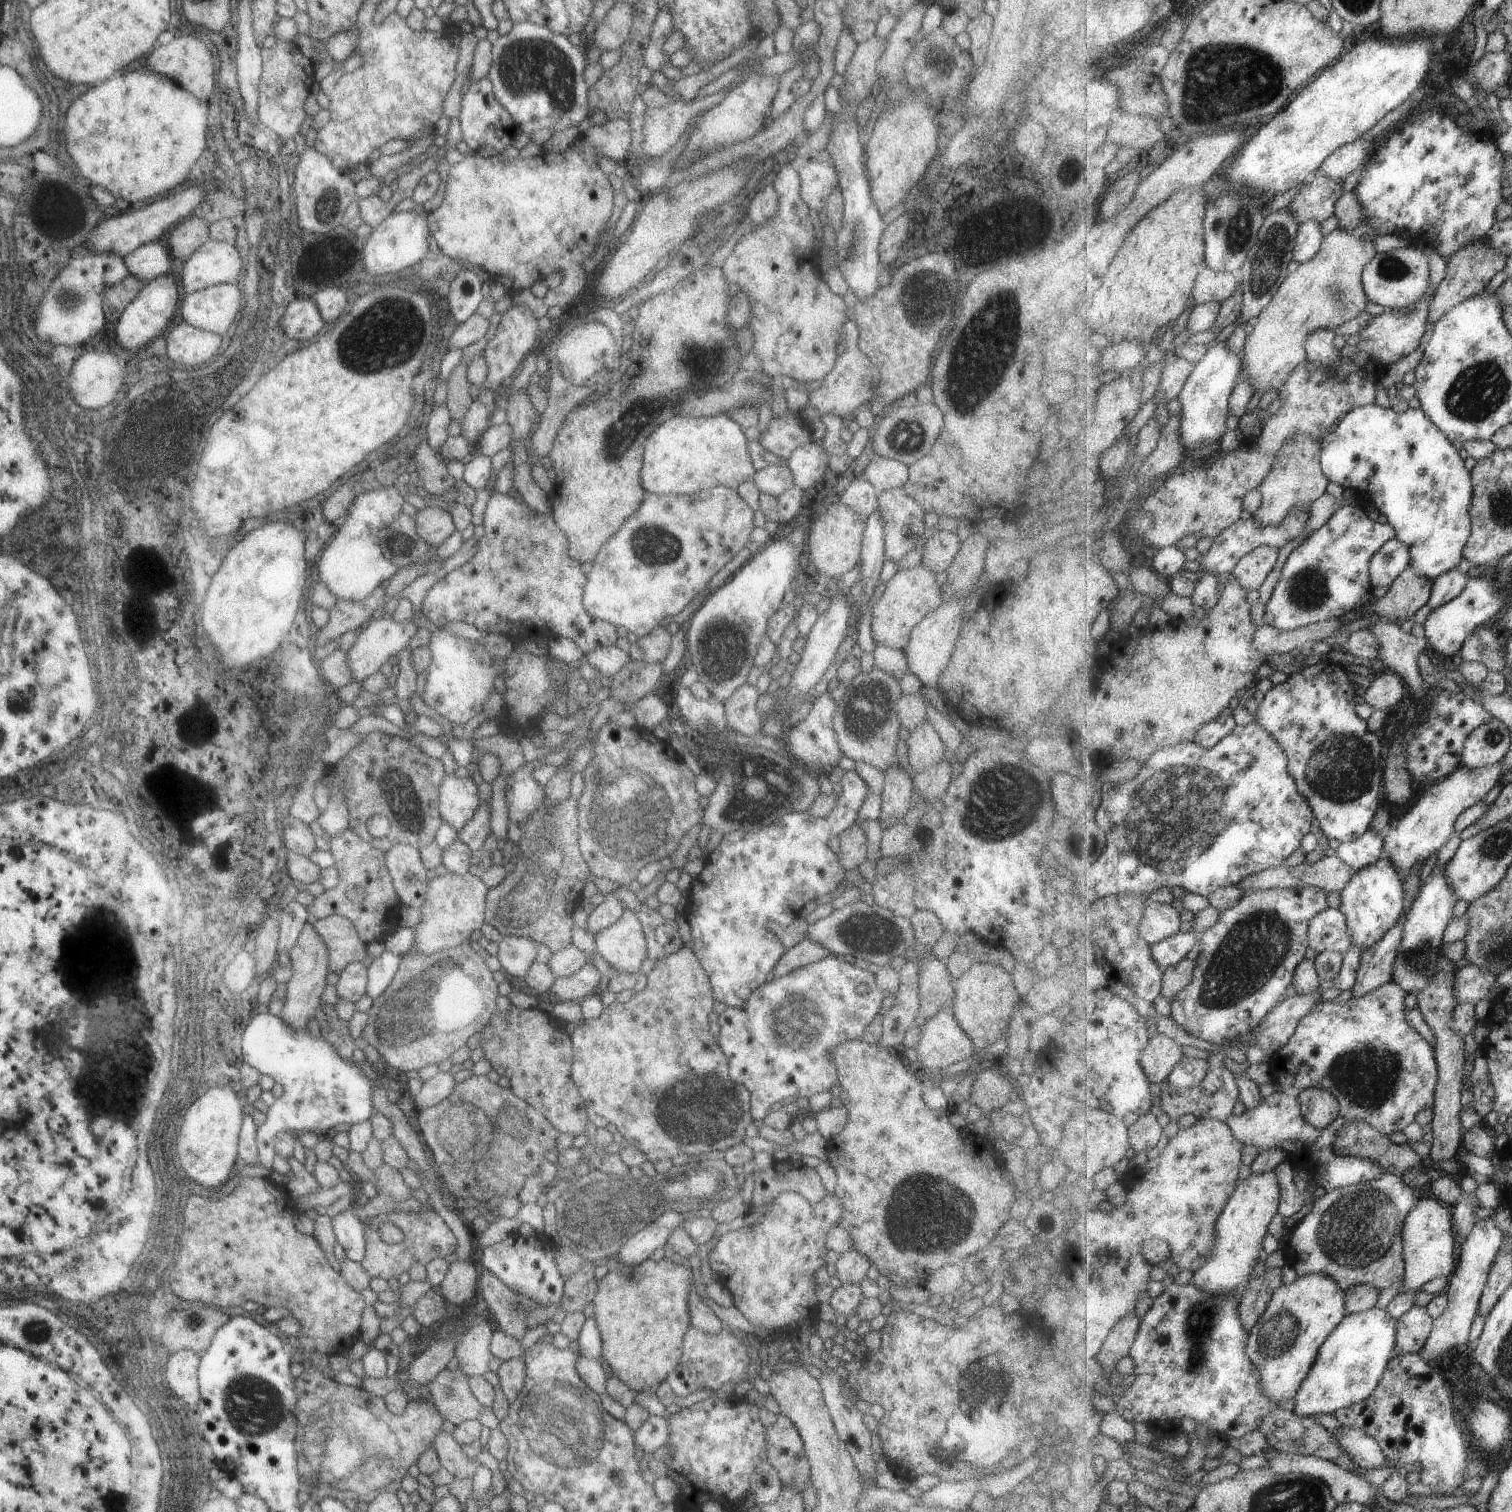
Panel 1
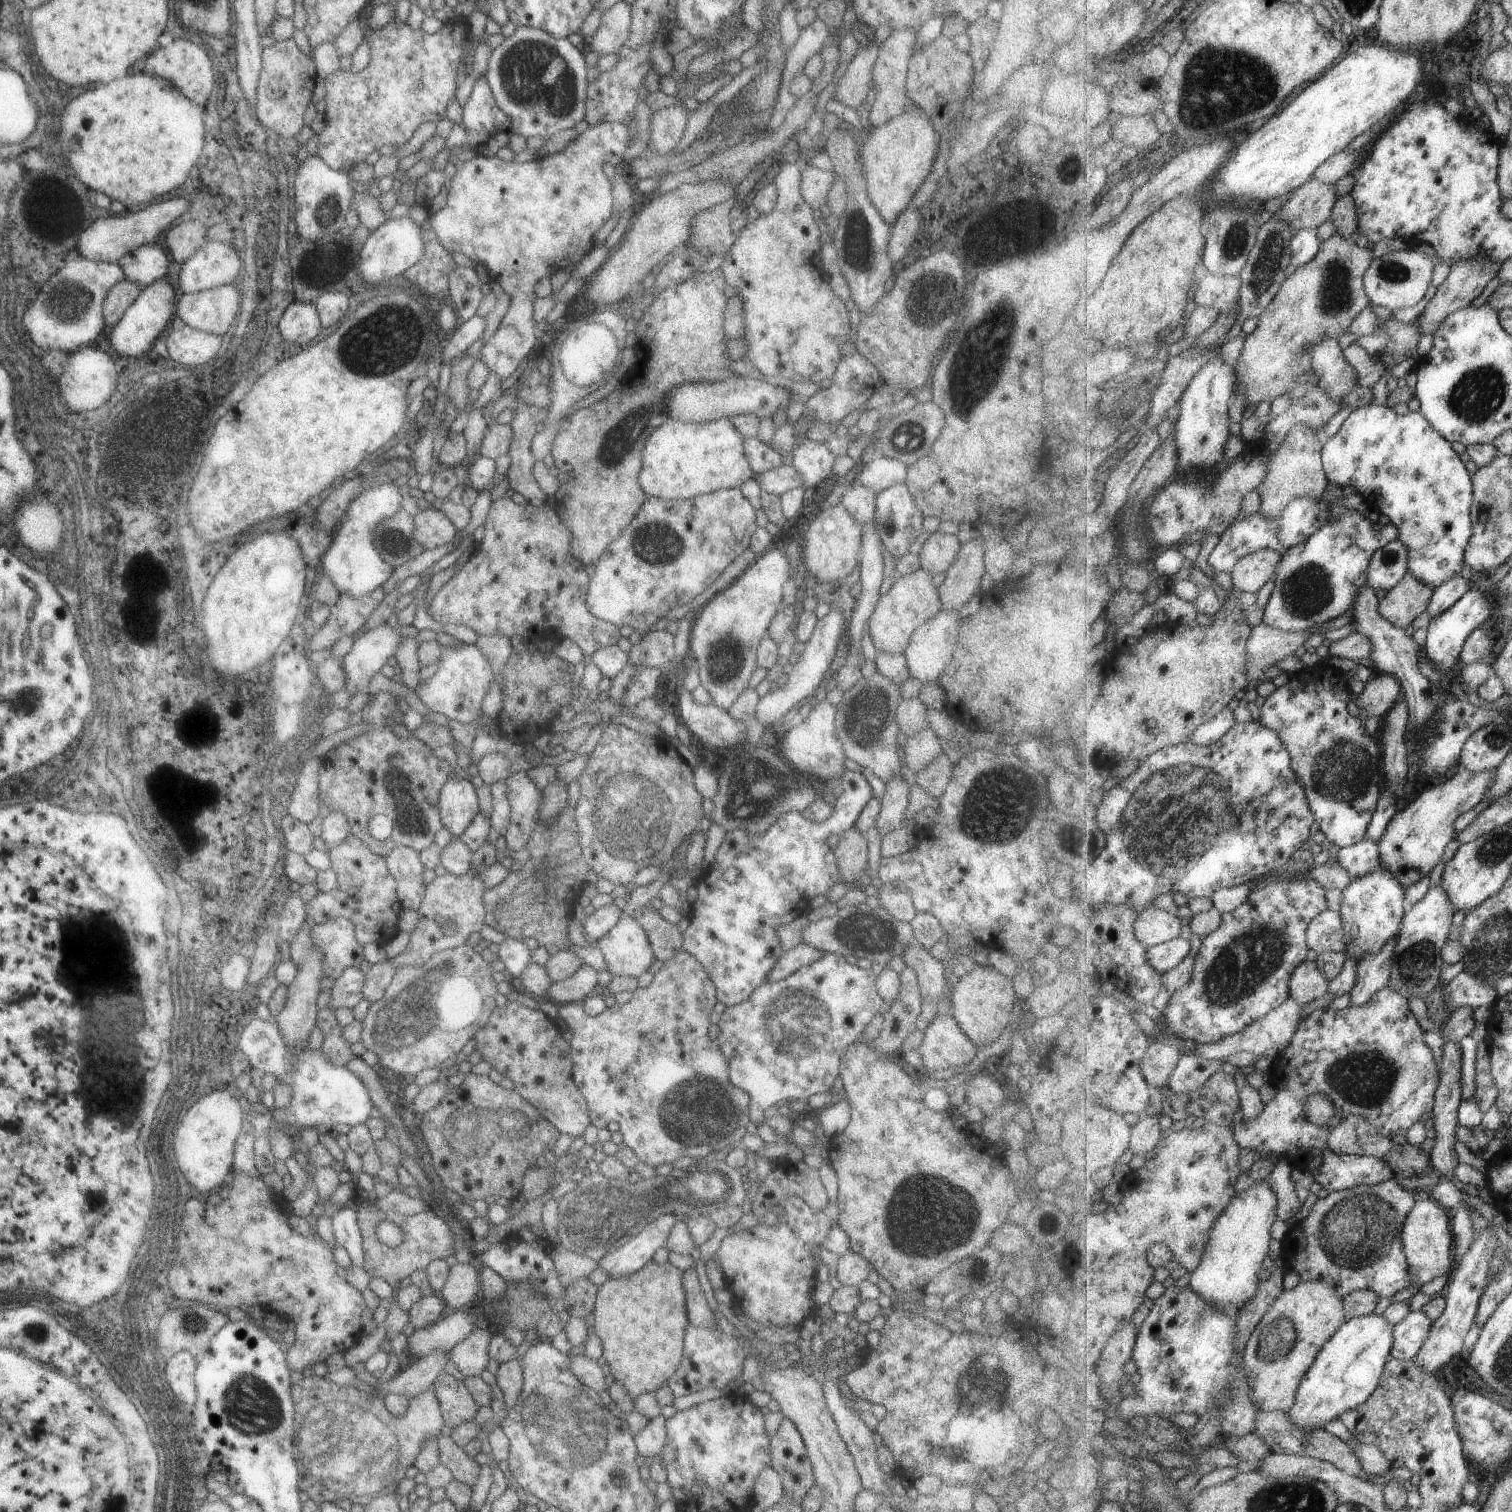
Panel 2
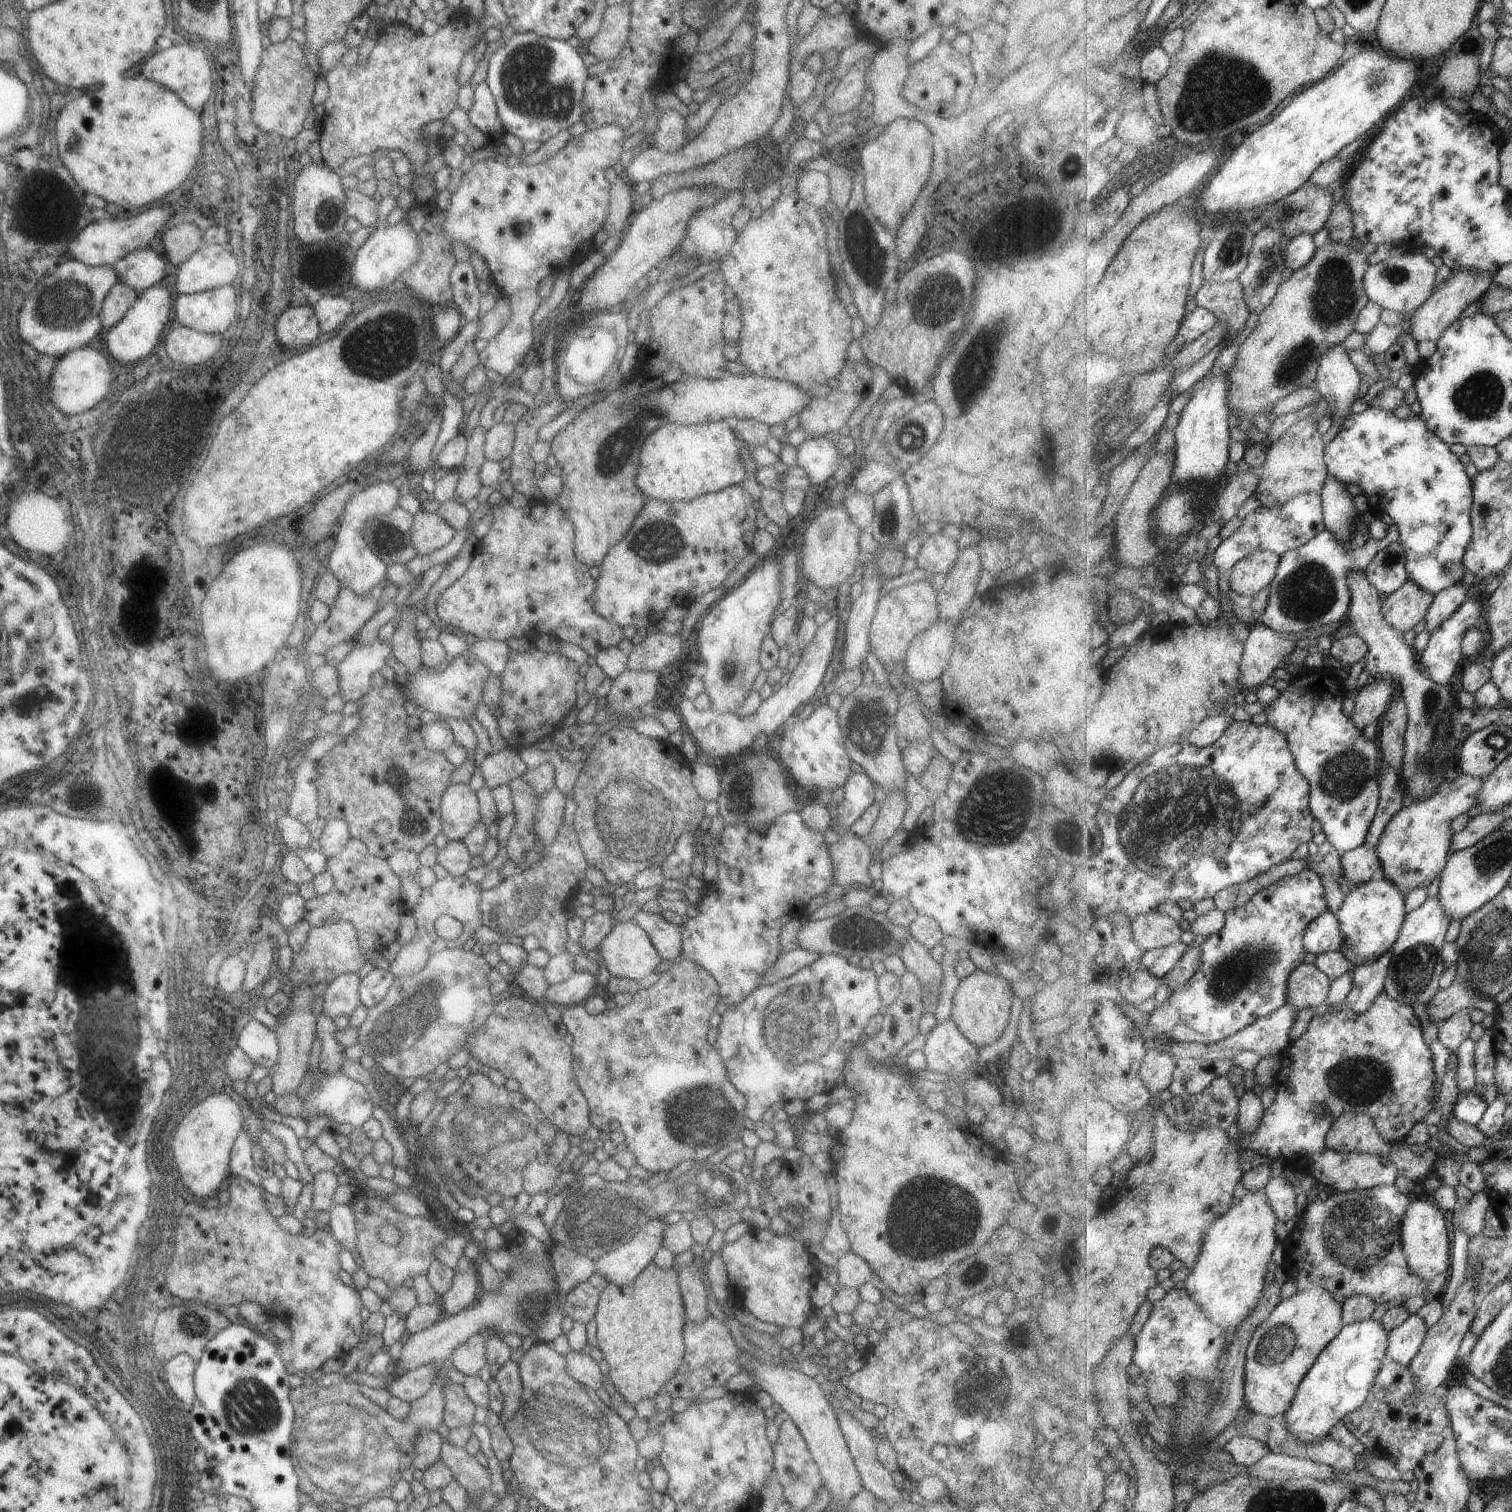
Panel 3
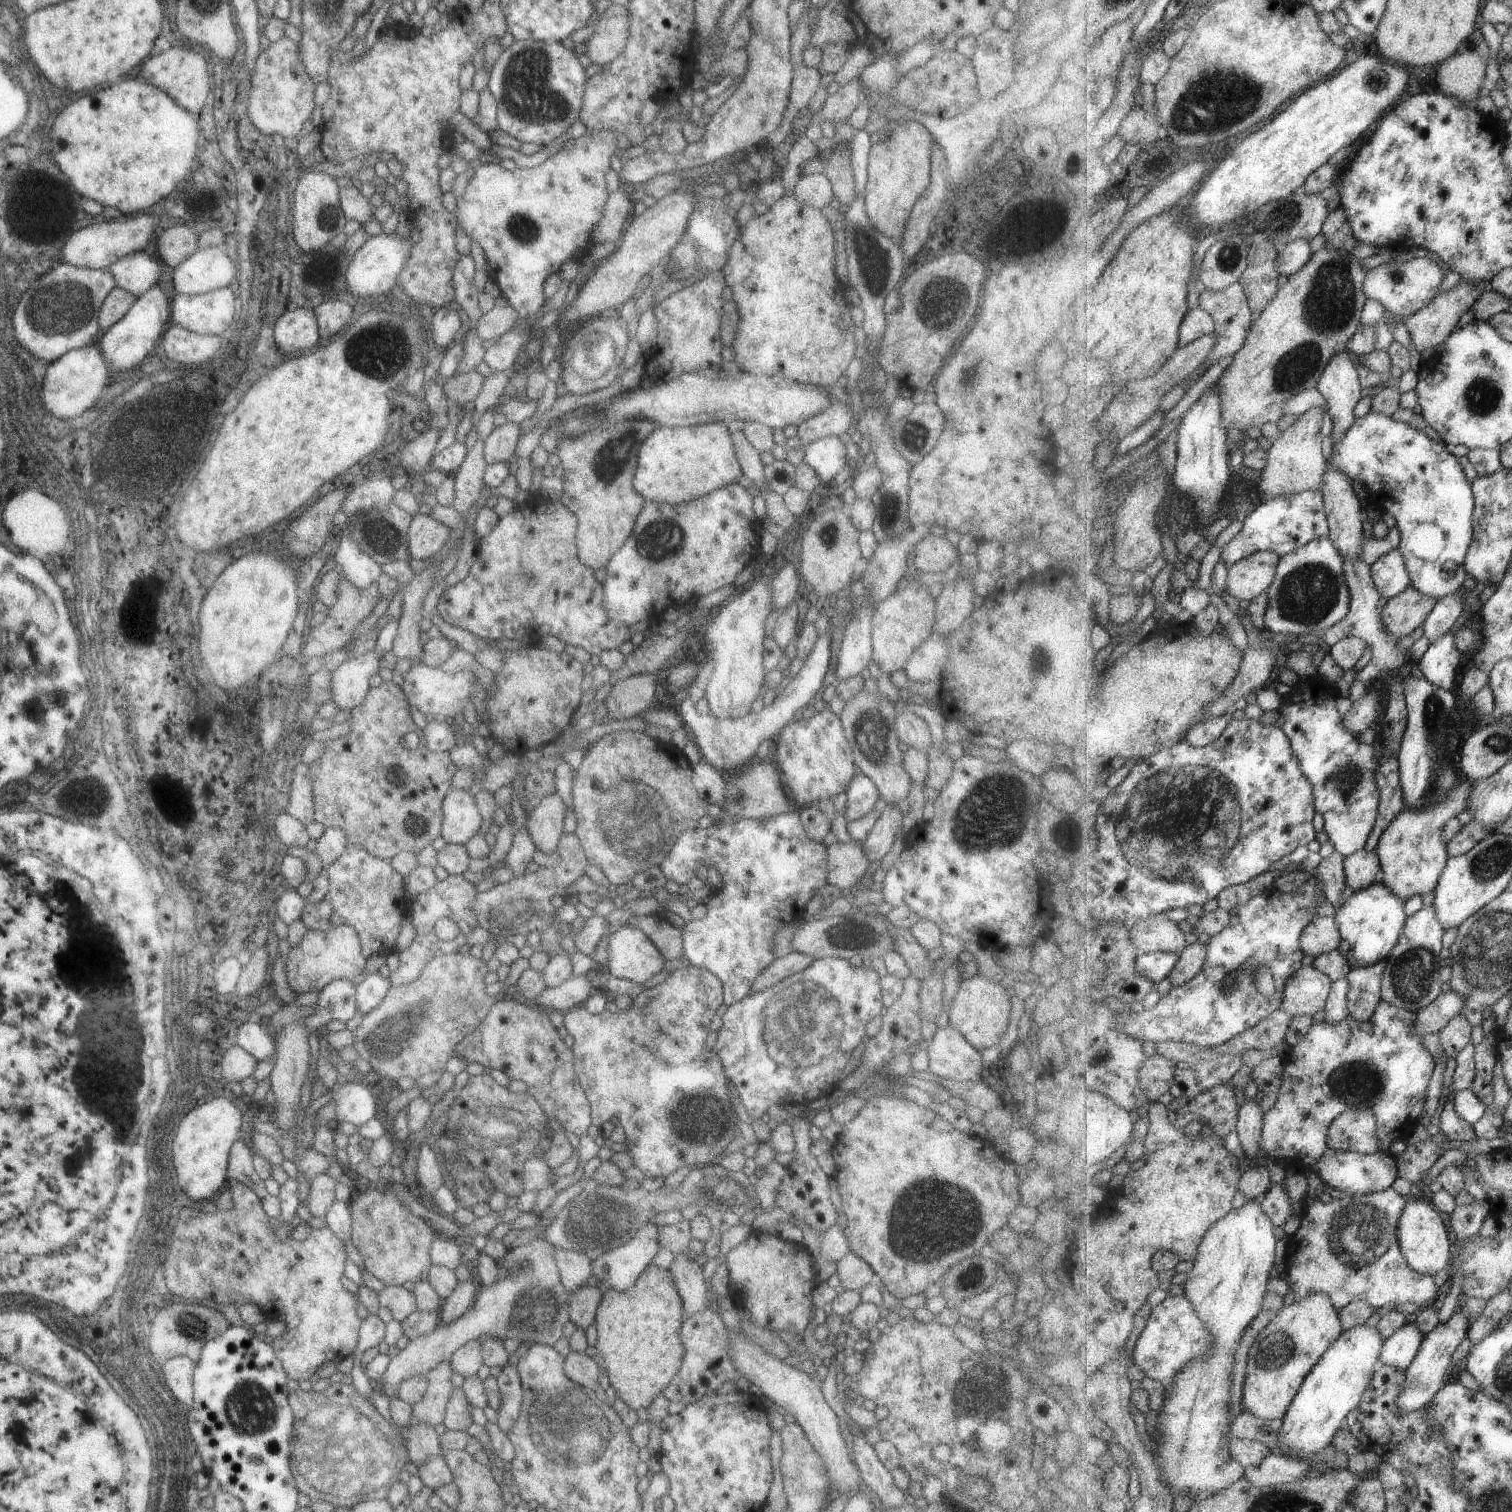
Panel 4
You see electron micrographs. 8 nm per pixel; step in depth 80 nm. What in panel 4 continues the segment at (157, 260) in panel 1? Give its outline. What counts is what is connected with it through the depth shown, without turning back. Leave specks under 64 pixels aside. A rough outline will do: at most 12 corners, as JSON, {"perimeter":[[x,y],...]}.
{"perimeter":[[138,251],[106,271],[136,298],[157,283],[159,266]]}

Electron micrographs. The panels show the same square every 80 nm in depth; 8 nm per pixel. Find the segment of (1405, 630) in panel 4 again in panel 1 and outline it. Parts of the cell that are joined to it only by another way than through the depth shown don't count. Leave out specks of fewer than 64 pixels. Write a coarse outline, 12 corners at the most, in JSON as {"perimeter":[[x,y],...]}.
{"perimeter":[[1407,567],[1358,616],[1401,624],[1430,601],[1434,582]]}

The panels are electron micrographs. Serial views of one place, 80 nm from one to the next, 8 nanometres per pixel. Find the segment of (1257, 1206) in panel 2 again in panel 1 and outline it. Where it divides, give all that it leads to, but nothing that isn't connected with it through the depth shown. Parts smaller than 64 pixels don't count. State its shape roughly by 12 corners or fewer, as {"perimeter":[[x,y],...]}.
{"perimeter":[[1276,1170],[1238,1183],[1191,1284],[1239,1294],[1282,1190]]}

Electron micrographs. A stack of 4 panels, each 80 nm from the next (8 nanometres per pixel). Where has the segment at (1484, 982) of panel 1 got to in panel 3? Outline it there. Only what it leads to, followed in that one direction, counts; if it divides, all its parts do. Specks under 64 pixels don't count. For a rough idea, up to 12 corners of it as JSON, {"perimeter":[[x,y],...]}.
{"perimeter":[[1454,980],[1427,1006],[1440,1025],[1459,1012],[1476,1008],[1495,1014],[1495,999]]}

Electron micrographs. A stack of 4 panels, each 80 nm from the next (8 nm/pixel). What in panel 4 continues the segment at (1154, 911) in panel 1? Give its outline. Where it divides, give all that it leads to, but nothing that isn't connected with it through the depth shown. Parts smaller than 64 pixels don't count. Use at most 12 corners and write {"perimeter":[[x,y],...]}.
{"perimeter":[[1163,915],[1137,921],[1130,936],[1140,954],[1187,948],[1187,936]]}

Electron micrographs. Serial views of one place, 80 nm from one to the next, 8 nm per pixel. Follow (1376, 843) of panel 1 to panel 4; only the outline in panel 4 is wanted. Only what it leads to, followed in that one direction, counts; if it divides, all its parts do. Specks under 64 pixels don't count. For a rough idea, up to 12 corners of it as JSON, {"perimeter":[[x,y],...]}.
{"perimeter":[[1359,850],[1344,861],[1353,892],[1380,882],[1376,852]]}

